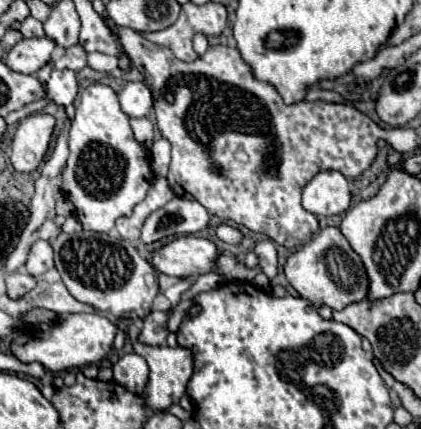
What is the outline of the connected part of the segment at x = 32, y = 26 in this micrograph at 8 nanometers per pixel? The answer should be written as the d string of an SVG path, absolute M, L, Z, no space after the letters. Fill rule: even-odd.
M28 16L28 18L22 22L20 34L22 34L24 38L42 38L42 36L46 36L46 34L44 34L44 28L42 28L42 22L36 20L36 18L32 18L32 16Z

